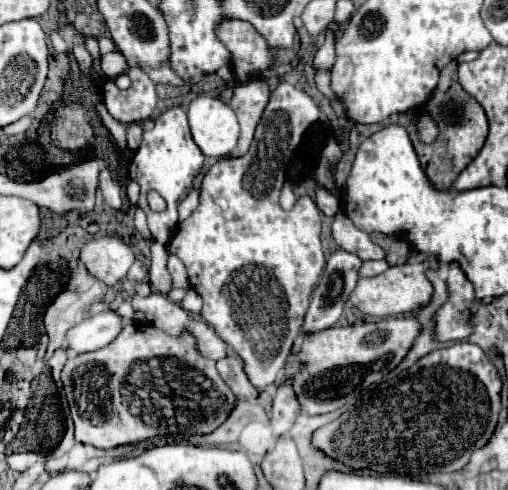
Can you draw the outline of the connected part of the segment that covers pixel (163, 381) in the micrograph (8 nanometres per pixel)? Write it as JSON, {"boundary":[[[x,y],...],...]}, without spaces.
{"boundary":[[[123,321],[119,337],[115,337],[107,347],[67,361],[61,371],[61,381],[75,423],[75,439],[99,449],[139,443],[155,435],[211,433],[227,419],[235,401],[231,389],[221,381],[215,361],[199,353],[195,337],[191,337],[189,331],[171,337],[151,325],[141,329],[133,321]]]}

